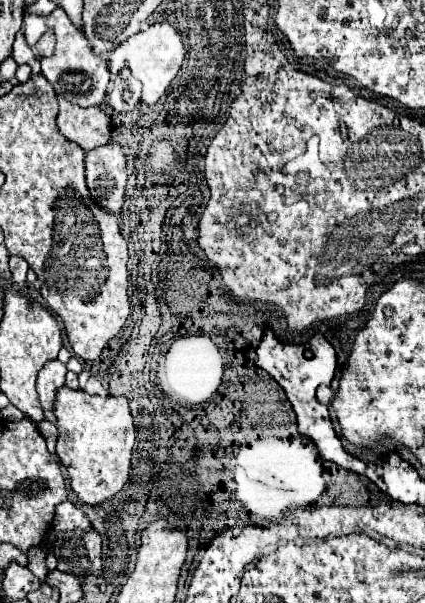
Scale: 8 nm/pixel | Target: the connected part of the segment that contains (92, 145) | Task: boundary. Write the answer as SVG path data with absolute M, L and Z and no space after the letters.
M59 97L59 131L85 153L111 141L109 117L101 107L79 107Z

